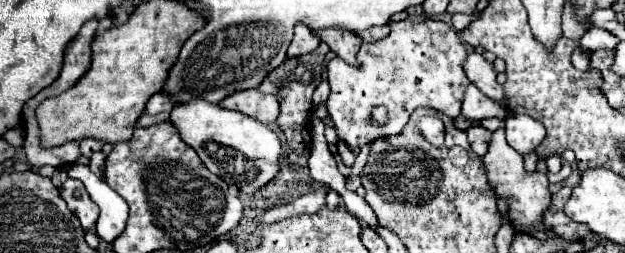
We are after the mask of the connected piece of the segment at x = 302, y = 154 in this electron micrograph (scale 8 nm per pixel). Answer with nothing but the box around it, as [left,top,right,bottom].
[257,42,329,166]

